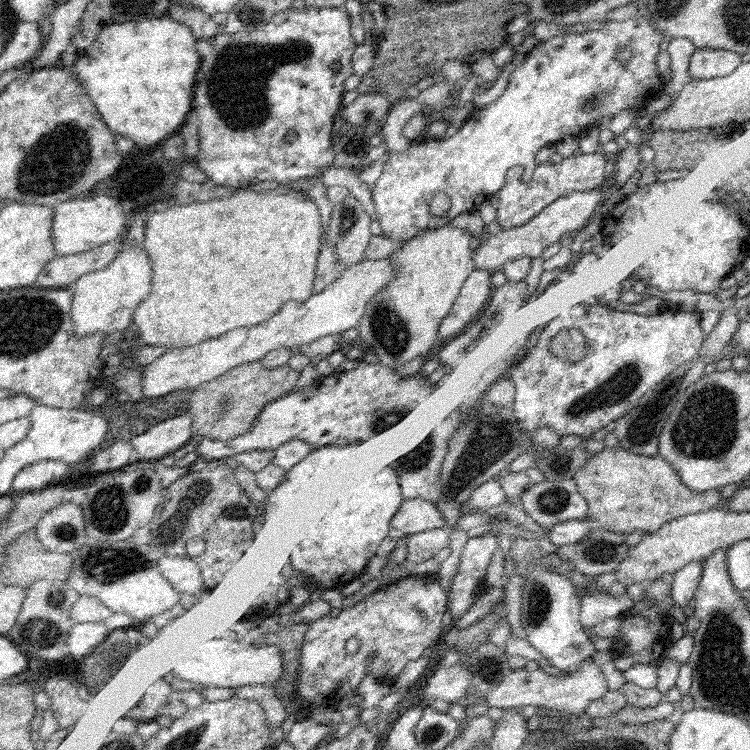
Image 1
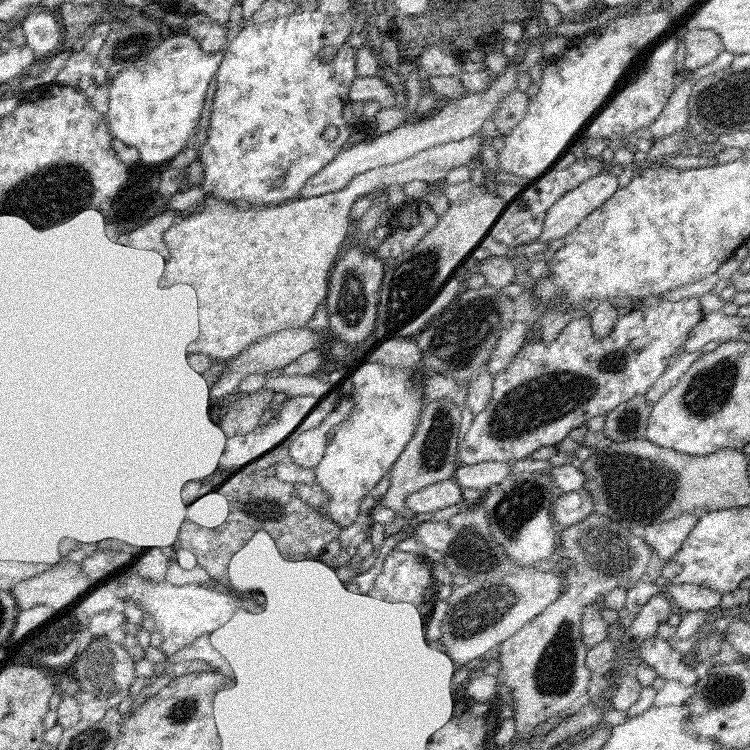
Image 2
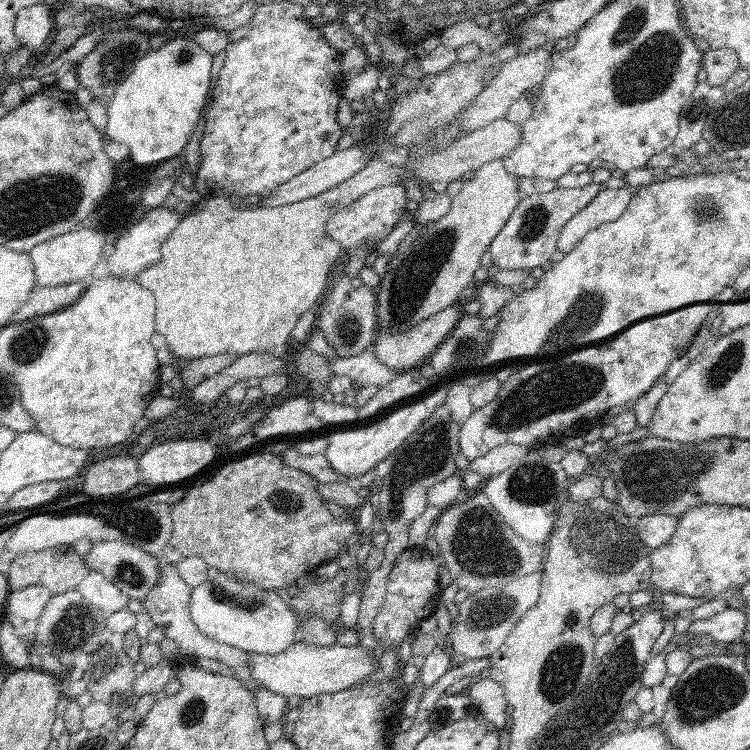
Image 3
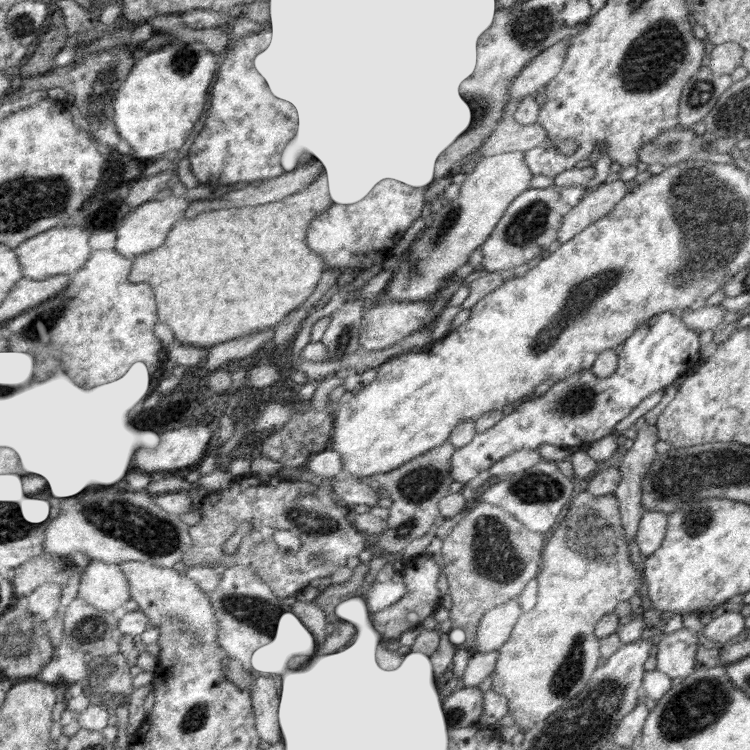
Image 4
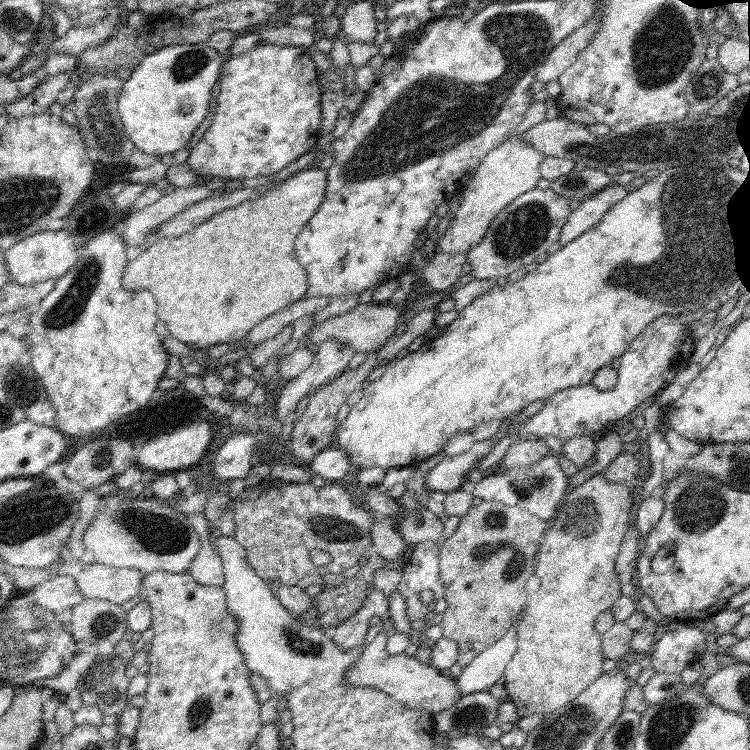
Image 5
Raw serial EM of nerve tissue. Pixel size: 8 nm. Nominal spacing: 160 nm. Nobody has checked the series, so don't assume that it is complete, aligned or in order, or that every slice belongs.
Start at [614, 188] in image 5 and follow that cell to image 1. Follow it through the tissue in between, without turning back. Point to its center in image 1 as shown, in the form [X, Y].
[573, 212]

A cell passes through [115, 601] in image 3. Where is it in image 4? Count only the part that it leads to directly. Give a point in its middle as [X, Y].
[105, 586]

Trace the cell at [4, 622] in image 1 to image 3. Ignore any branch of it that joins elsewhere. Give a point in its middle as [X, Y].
[24, 608]

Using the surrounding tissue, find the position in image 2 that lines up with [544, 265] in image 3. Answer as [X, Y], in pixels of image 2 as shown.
[535, 249]

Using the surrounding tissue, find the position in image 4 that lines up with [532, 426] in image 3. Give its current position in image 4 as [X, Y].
[536, 440]

